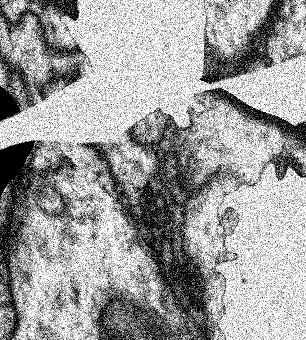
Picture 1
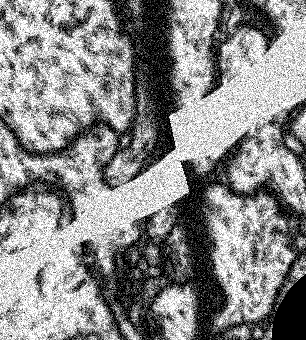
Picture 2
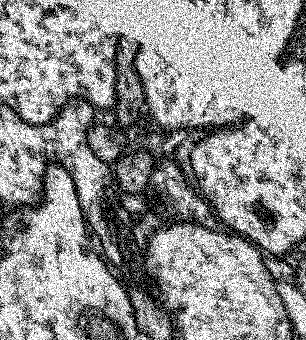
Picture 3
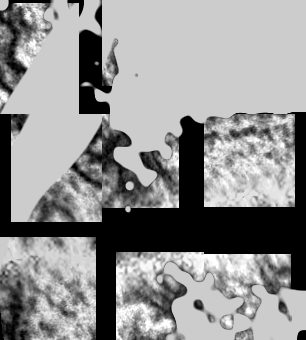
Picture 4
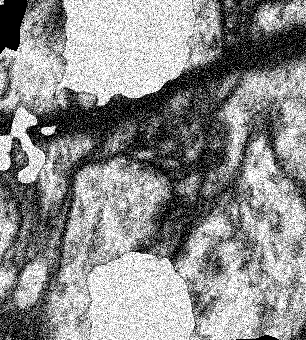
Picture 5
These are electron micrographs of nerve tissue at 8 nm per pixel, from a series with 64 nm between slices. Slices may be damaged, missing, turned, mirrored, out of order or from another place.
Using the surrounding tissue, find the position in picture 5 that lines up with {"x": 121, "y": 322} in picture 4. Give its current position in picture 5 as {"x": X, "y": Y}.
{"x": 245, "y": 218}

